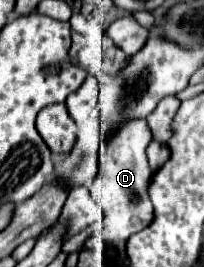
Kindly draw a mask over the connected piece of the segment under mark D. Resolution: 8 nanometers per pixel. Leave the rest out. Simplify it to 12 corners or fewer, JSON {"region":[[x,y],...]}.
{"region":[[122,125],[100,151],[90,193],[118,247],[152,219],[150,129]]}

